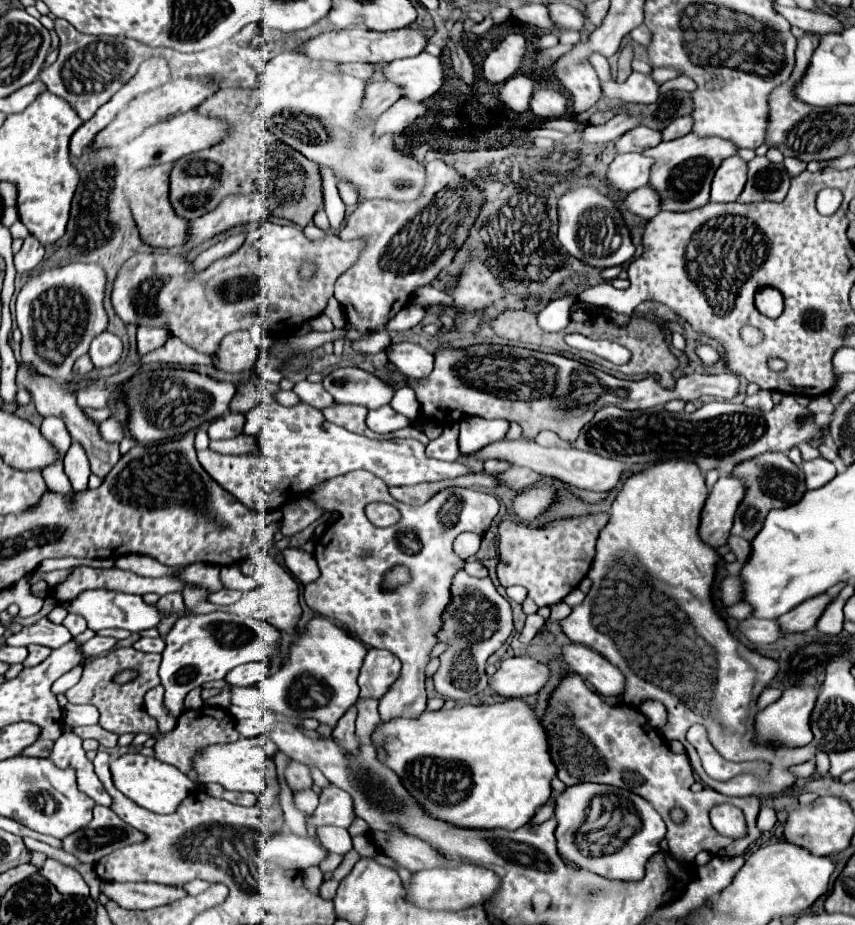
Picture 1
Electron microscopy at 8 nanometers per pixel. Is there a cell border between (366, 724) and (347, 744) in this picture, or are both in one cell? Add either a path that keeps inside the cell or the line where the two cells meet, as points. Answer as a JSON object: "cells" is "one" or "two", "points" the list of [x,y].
{"cells":"two","points":[[357,705],[358,715],[355,723],[355,735],[361,743]]}

